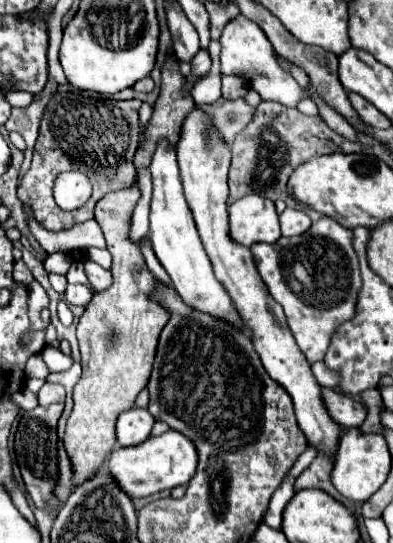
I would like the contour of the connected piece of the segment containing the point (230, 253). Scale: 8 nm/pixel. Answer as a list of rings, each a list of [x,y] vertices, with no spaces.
[[[191,110],[191,114],[183,122],[181,142],[177,144],[177,160],[179,160],[181,178],[183,178],[183,190],[185,190],[187,204],[193,212],[199,236],[203,240],[207,256],[211,258],[217,280],[225,286],[245,326],[251,330],[255,352],[259,354],[267,374],[277,384],[281,384],[285,392],[291,396],[297,424],[307,436],[309,446],[313,446],[317,454],[323,454],[335,460],[335,454],[339,448],[339,424],[331,420],[323,404],[323,394],[319,388],[321,384],[313,376],[307,358],[299,350],[295,338],[291,336],[283,308],[279,308],[279,304],[271,298],[271,294],[267,292],[267,286],[257,274],[249,248],[231,238],[229,214],[227,214],[227,202],[225,202],[229,194],[227,172],[229,172],[231,152],[229,152],[229,146],[223,140],[219,140],[219,136],[215,136],[213,140],[207,140],[205,136],[207,130],[209,130],[209,122],[205,120],[203,112]]]

